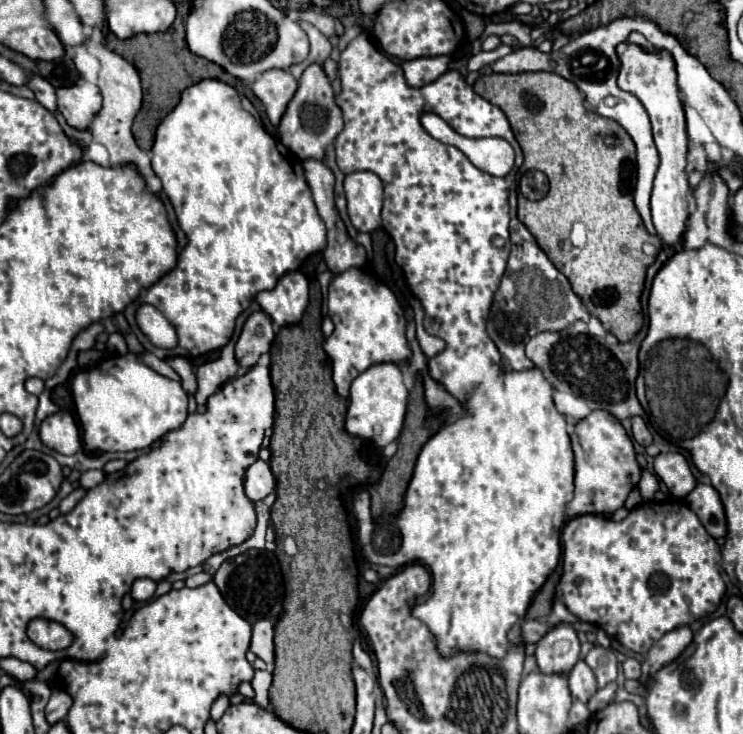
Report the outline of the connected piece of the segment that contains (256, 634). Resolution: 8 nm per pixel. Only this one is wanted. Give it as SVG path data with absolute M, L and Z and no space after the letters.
M256 621L252 625L252 643L250 651L254 651L262 661L268 663L268 669L274 667L274 625L272 621Z

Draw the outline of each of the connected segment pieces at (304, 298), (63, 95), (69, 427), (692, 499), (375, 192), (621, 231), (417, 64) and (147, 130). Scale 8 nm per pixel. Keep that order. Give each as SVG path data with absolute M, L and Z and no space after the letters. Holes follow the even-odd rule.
M300 271L286 273L272 291L258 293L256 301L274 325L296 325L308 305L308 281Z
M82 75L70 87L58 87L58 109L72 127L86 129L90 119L100 111L100 89Z
M58 411L46 417L38 427L38 435L46 447L62 455L74 455L82 449L78 425L66 411Z
M698 483L694 487L694 491L686 497L686 501L688 501L688 507L700 517L700 523L704 525L704 529L714 539L726 535L724 507L722 507L720 495L716 493L716 489L712 485Z
M368 171L348 173L344 179L348 215L360 233L372 233L380 227L380 209L384 189L380 177Z
M556 73L482 75L474 83L474 91L492 105L500 107L508 117L524 153L522 171L538 169L546 173L550 181L550 191L540 201L528 201L521 193L518 194L518 219L536 237L540 249L544 249L556 269L568 277L574 293L582 299L588 313L598 317L604 329L612 333L620 343L630 341L644 323L640 295L646 281L646 269L656 259L656 255L648 255L644 247L652 245L660 249L662 245L658 237L646 231L644 223L640 221L640 213L634 207L632 193L636 187L636 147L632 137L628 137L626 129L616 121L586 111L586 107L582 107L582 95L576 85ZM576 221L584 223L588 229L588 245L584 247L574 247L570 243L570 229Z
M446 55L420 57L420 59L412 59L412 61L404 61L402 71L404 71L408 85L418 89L420 85L428 85L428 83L436 81L446 71L448 63L450 63L450 57L446 57Z
M180 3L176 7L178 7L178 17L176 17L174 25L164 33L154 33L154 35L140 33L140 35L134 35L130 39L124 39L124 41L118 39L110 31L106 31L106 35L104 35L108 49L112 49L114 53L120 53L120 57L124 57L126 61L132 61L132 65L136 65L136 69L140 73L142 89L144 89L144 101L142 101L140 113L134 119L132 133L134 133L134 139L136 139L138 147L142 147L146 151L154 145L154 133L156 133L158 123L178 105L180 93L186 87L190 87L190 85L194 85L202 79L220 79L220 81L226 81L226 83L234 81L236 89L240 89L240 91L244 89L242 81L232 79L230 75L226 75L226 71L220 69L216 63L190 53L190 49L186 45L186 39L184 39L184 19L188 15L190 5Z

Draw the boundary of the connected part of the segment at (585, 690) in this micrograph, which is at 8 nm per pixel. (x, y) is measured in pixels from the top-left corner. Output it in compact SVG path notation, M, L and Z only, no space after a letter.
M578 661L574 665L574 669L568 675L568 687L574 699L588 703L588 699L598 691L596 685L596 675L592 673L592 669L588 669L588 665L584 661Z

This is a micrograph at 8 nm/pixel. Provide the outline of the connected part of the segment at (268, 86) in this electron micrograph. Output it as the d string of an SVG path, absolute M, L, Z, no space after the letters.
M270 69L252 83L252 91L266 107L266 115L272 127L278 127L288 101L296 93L296 85L298 81L284 69Z

